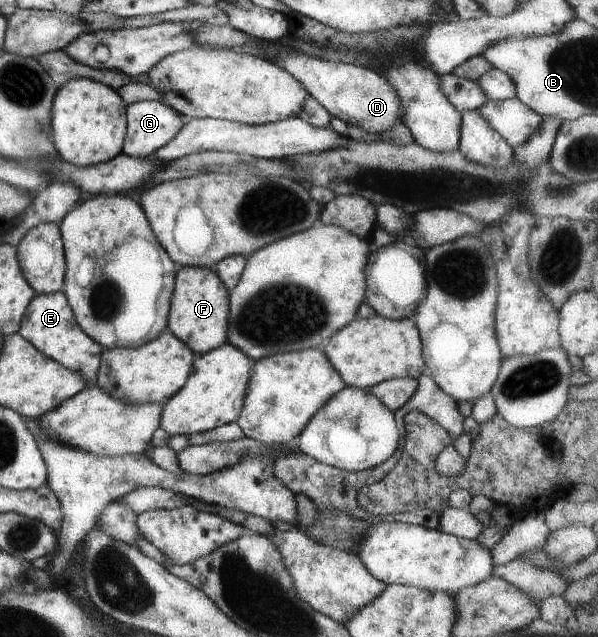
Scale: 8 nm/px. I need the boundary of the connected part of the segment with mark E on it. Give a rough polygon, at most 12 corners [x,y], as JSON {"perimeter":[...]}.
{"perimeter":[[62,291],[36,294],[18,333],[96,385],[105,348]]}

